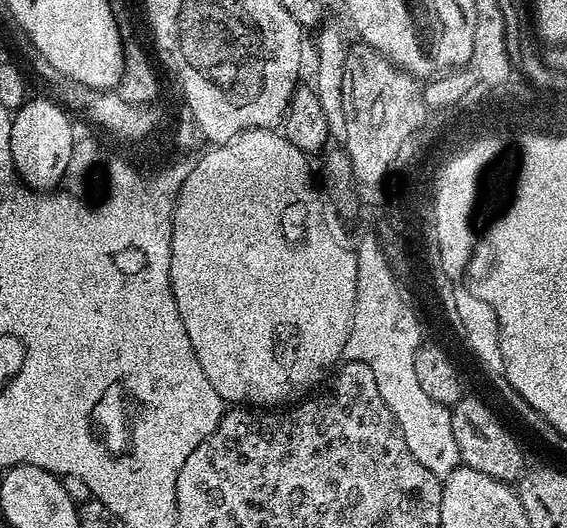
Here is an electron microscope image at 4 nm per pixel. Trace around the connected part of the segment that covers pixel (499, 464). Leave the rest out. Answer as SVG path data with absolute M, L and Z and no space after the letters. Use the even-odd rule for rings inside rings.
M465 396L451 407L454 439L457 440L460 461L463 465L474 468L478 472L486 472L486 476L494 476L494 480L515 483L526 469L524 454L512 434L496 419L496 414L484 402Z

